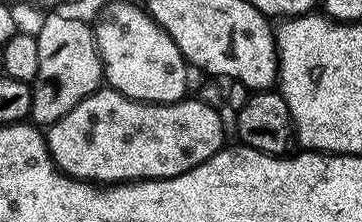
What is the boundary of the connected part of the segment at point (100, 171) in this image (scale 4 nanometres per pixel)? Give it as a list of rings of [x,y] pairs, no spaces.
[[[103,88],[88,96],[80,108],[72,108],[64,120],[49,127],[46,143],[59,170],[78,182],[97,184],[103,188],[128,182],[159,182],[165,178],[179,178],[200,168],[224,149],[227,145],[226,126],[218,113],[215,107],[201,100],[153,106],[147,102],[134,102],[120,92]]]

